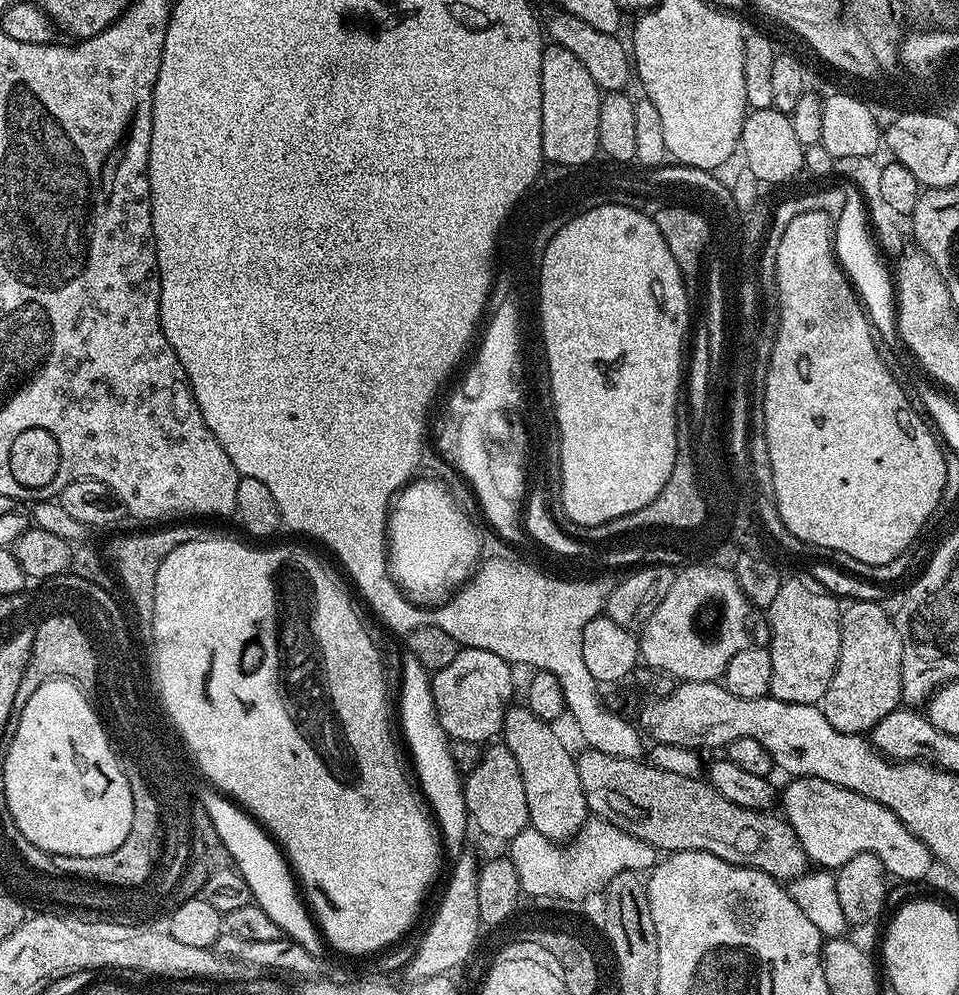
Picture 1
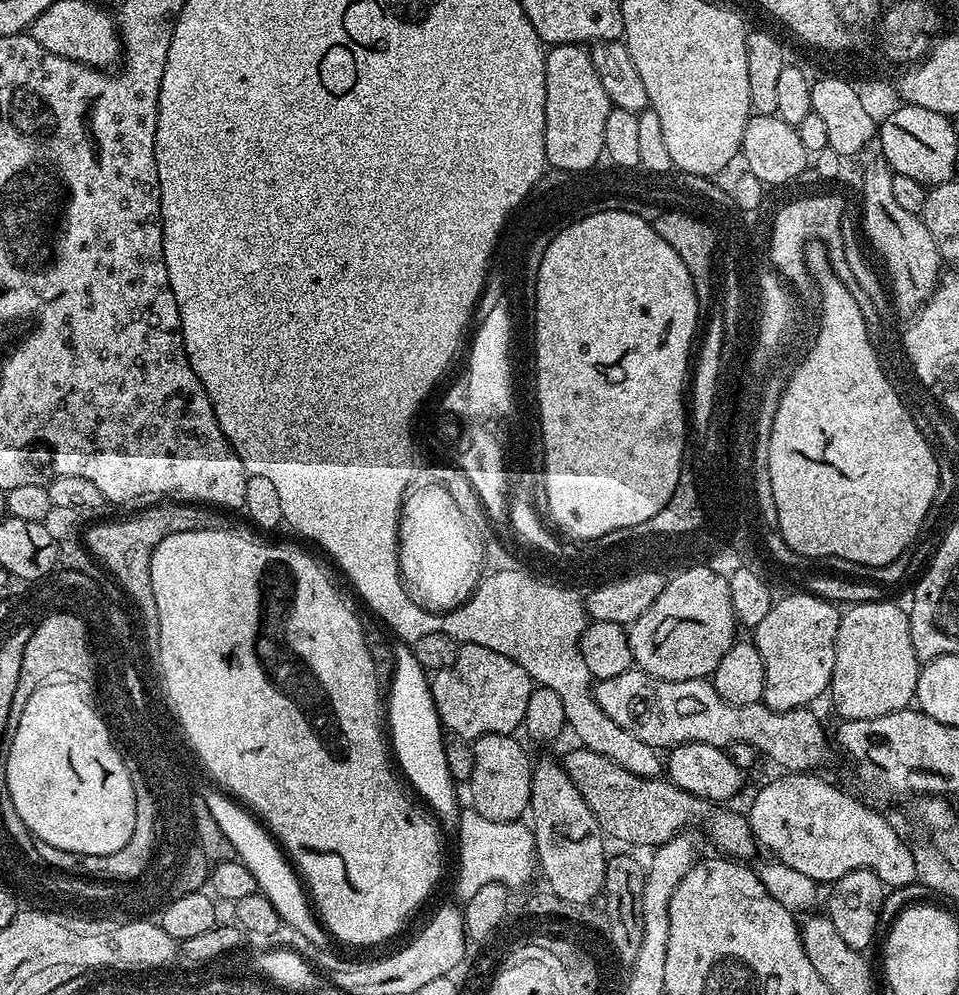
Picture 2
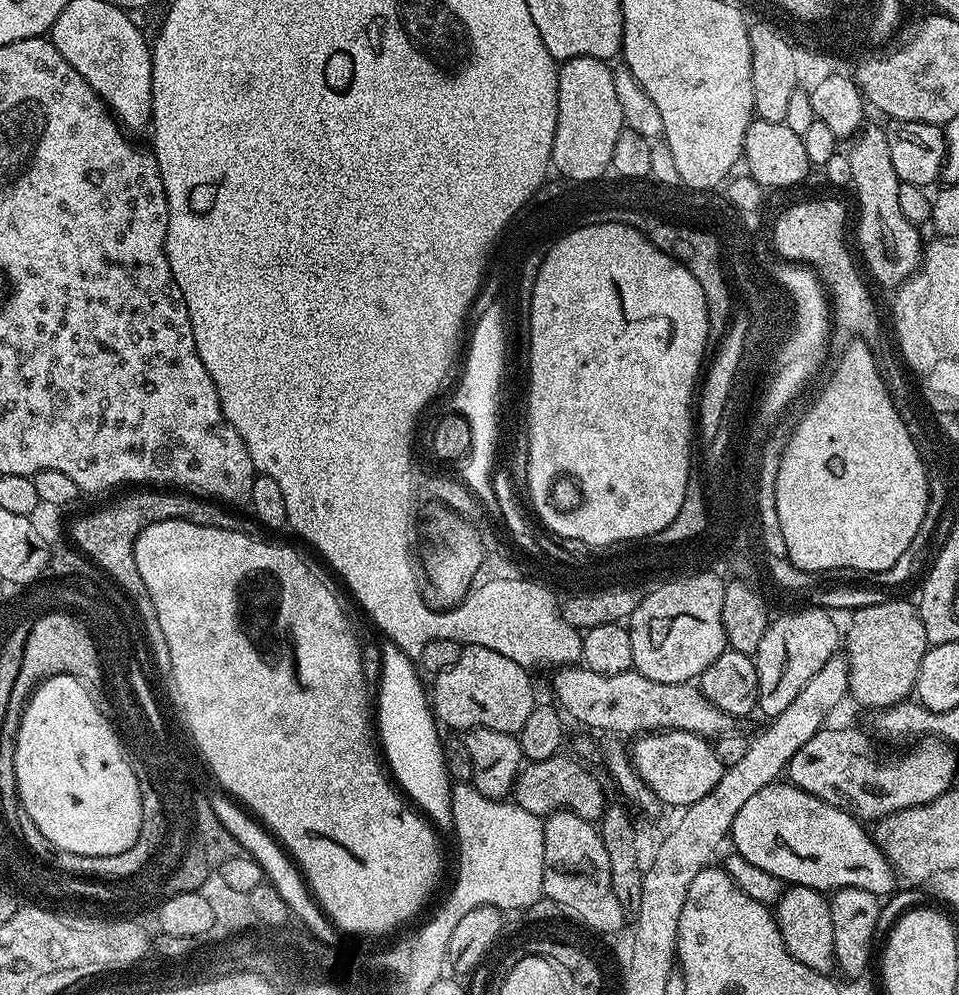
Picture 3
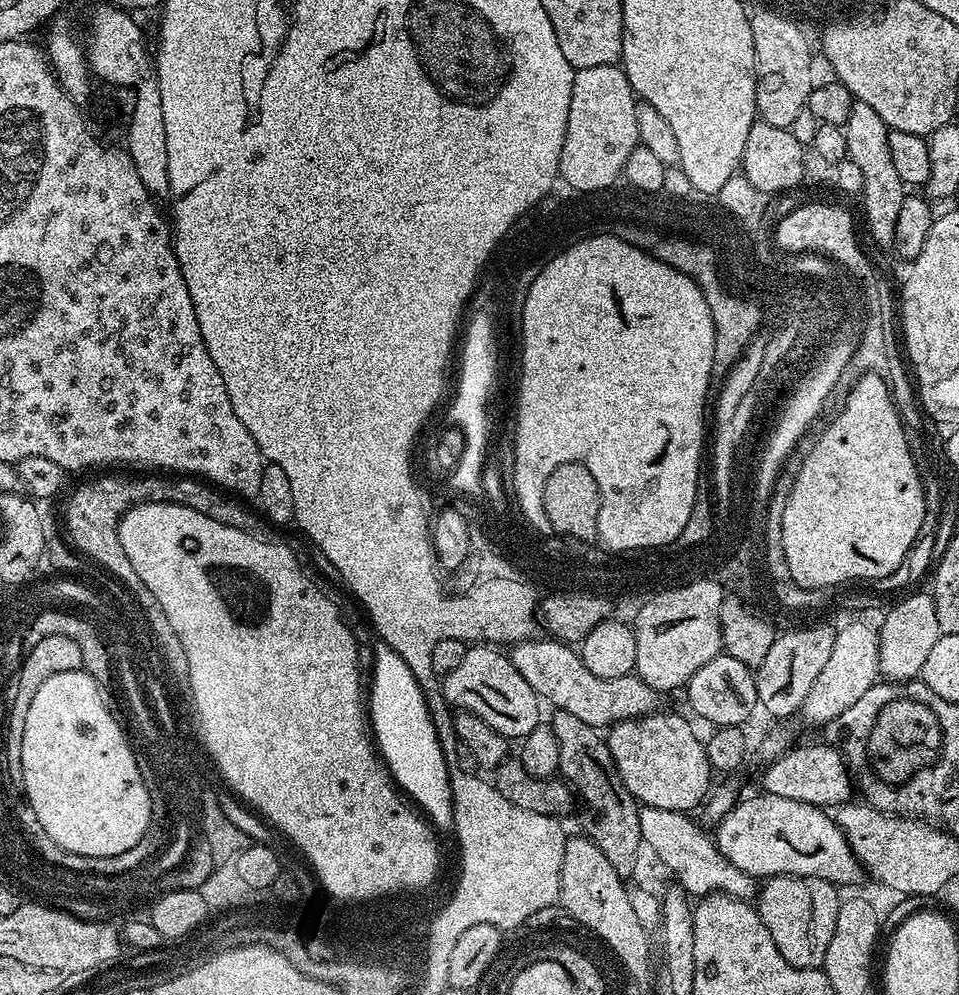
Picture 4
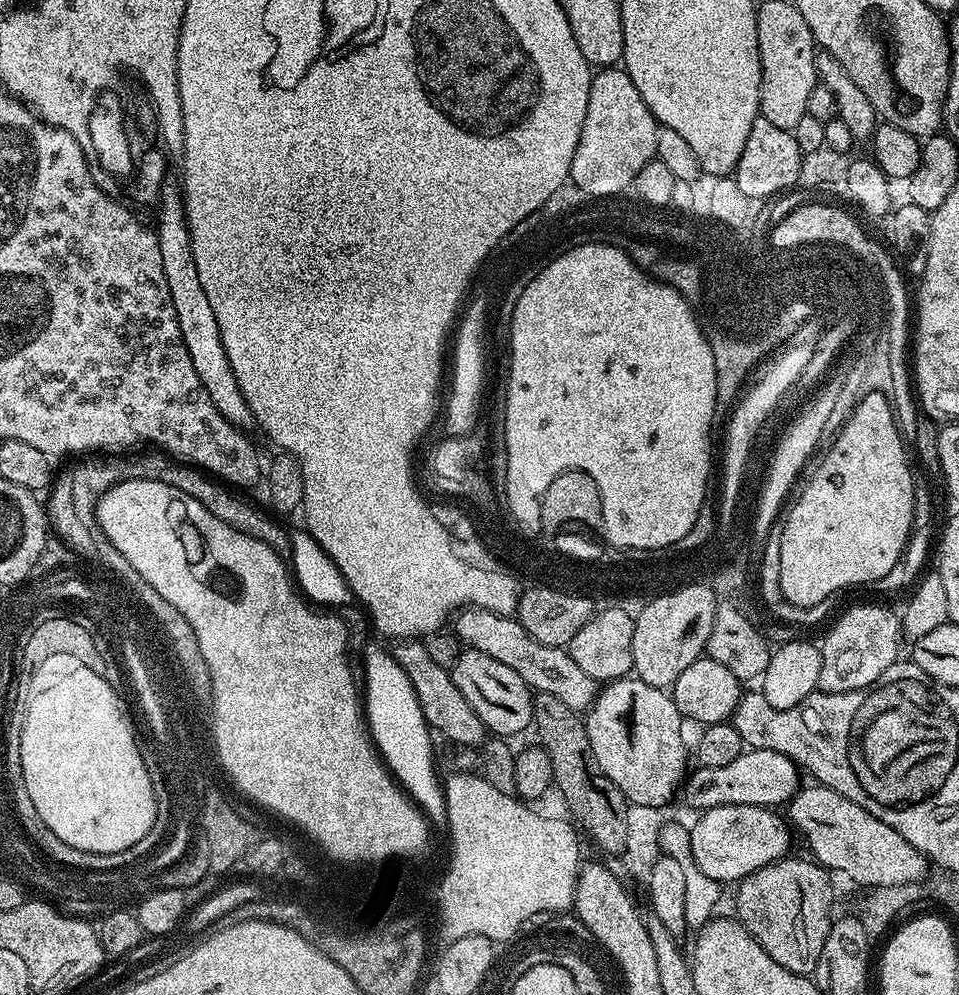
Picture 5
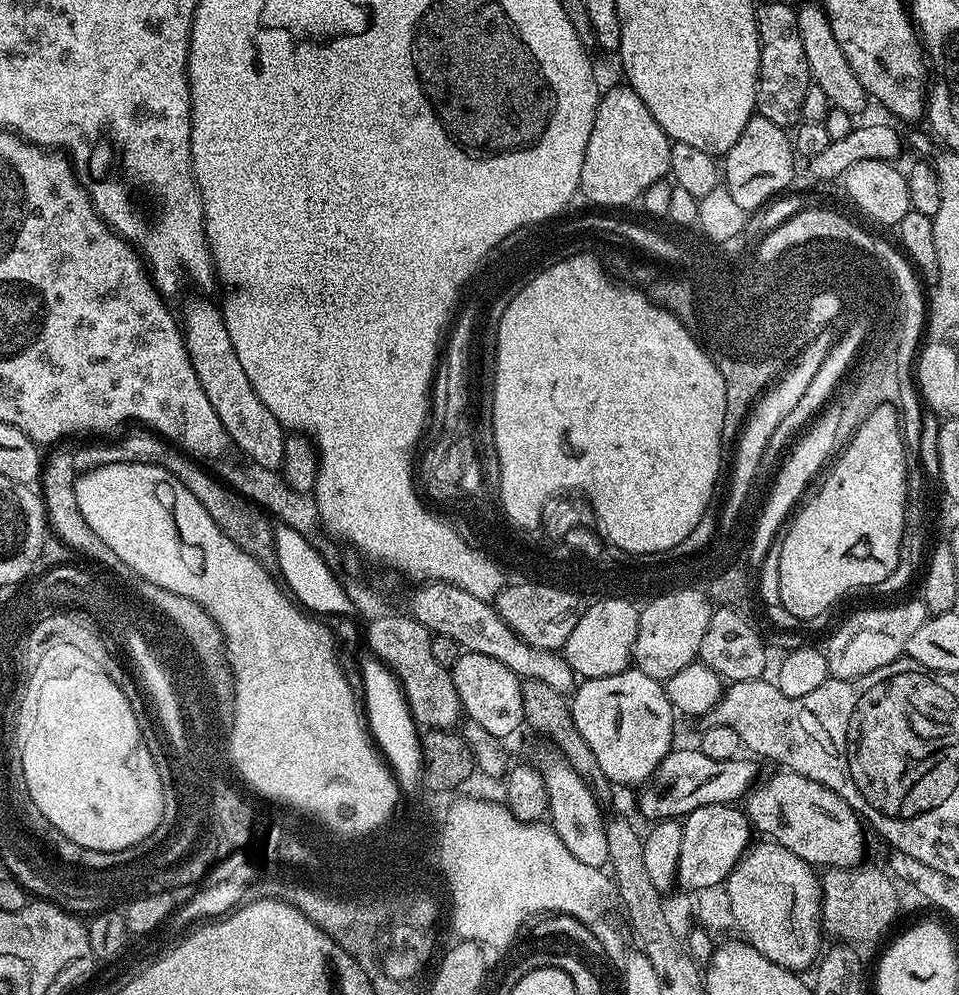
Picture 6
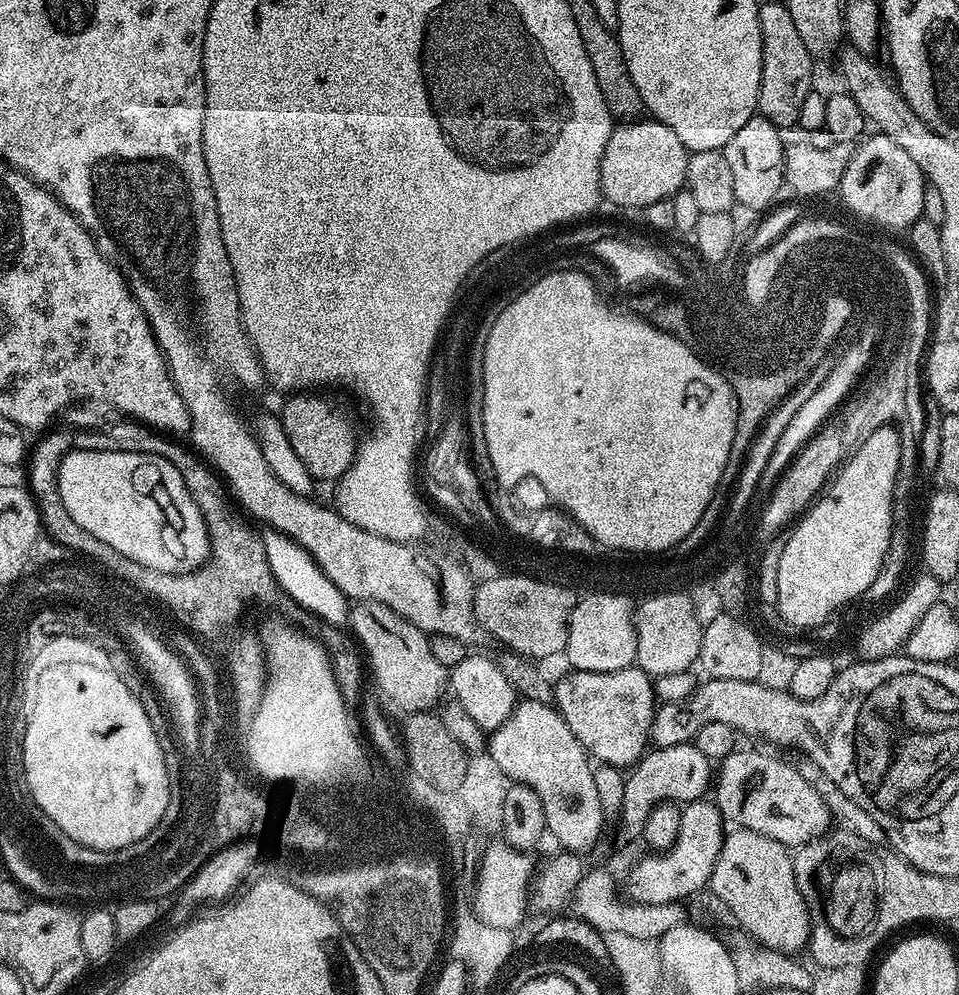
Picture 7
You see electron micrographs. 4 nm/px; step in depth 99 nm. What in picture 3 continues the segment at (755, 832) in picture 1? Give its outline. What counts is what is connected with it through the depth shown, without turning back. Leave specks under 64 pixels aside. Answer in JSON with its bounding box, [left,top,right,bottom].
[514,754,604,822]

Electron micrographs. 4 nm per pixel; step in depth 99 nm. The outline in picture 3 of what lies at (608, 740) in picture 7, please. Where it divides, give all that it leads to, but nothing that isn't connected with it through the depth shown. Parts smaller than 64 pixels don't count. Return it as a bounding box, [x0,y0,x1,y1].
[630,728,724,810]

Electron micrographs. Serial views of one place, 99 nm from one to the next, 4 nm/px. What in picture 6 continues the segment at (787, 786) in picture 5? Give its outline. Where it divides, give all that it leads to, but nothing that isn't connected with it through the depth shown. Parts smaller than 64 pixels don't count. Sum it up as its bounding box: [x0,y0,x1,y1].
[639,747,757,822]

